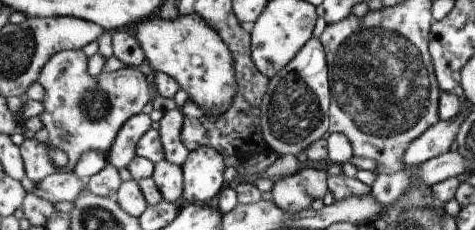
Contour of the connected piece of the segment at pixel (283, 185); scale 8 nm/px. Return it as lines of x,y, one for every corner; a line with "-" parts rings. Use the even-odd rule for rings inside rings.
310,165
275,180
270,192
272,202
283,211
295,213
306,210
312,201
322,199
328,192
326,173
322,166

